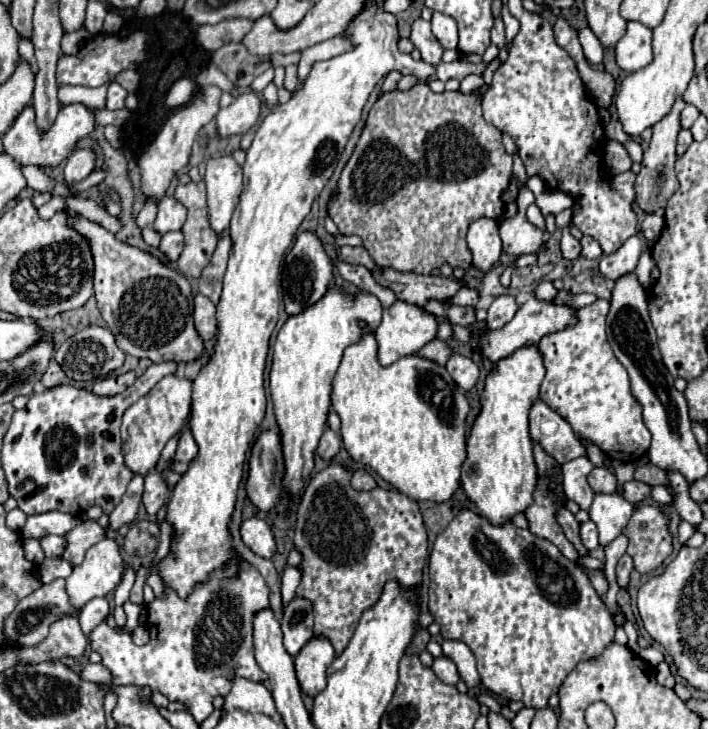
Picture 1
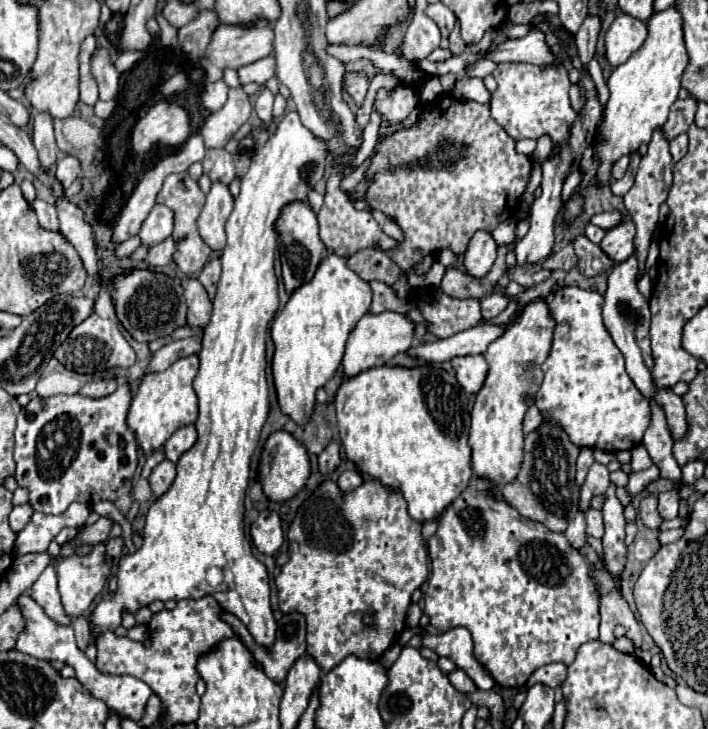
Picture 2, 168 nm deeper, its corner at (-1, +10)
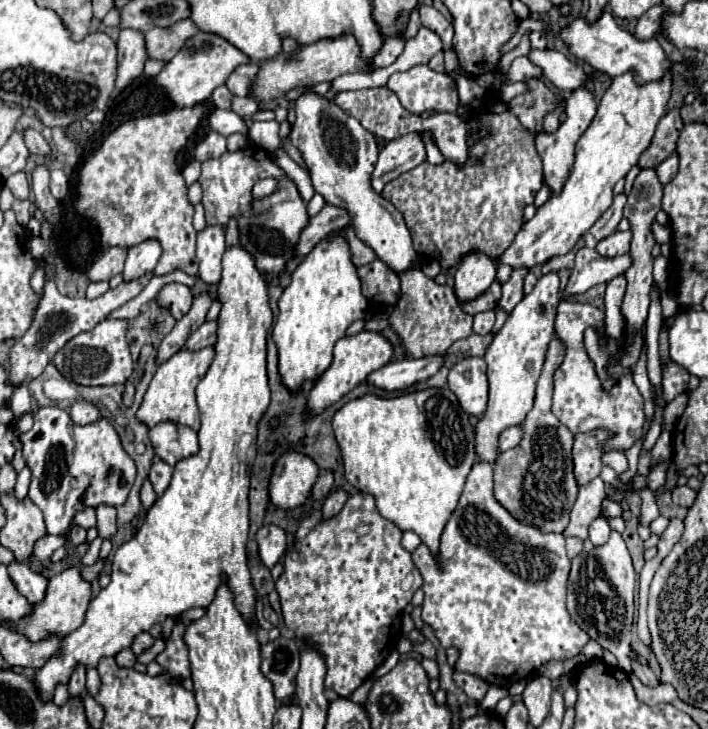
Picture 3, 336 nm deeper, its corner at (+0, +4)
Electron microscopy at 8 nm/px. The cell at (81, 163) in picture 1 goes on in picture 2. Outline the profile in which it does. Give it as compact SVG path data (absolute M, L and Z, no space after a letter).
M64 156L58 164L56 164L56 178L60 180L60 184L64 188L68 188L80 174L82 166L80 166L80 160L76 156Z

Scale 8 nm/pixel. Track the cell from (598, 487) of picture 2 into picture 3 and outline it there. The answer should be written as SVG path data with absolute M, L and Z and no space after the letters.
M601 478L591 480L591 484L579 488L579 496L571 508L569 526L563 530L563 536L575 536L579 540L587 540L589 524L599 518L601 502L605 498L605 484Z

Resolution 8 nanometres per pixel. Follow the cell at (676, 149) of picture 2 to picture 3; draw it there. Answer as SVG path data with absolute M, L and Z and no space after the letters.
M671 154L663 164L659 164L657 168L657 176L659 176L659 182L665 186L675 174L677 174L677 168L679 168L679 160L675 154Z

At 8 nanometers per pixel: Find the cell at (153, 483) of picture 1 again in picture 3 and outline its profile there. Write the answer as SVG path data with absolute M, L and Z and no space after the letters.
M155 462L153 466L151 466L151 472L149 472L149 482L153 484L153 490L157 492L157 496L161 496L165 490L167 490L167 486L169 486L169 482L171 482L171 476L173 476L173 468L169 466L169 464L165 464L165 462Z

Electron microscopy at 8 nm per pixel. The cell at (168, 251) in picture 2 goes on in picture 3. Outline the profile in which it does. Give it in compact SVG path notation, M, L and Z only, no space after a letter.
M147 274L147 276L143 276L143 280L135 280L135 284L119 284L115 290L107 290L103 296L99 296L95 300L63 296L57 292L55 284L51 280L47 280L45 294L33 316L31 328L25 332L25 336L21 340L15 342L15 346L9 352L9 382L21 384L25 376L37 378L45 370L49 360L57 354L57 350L61 350L65 346L65 342L75 338L79 332L87 332L87 330L95 328L109 312L113 312L115 308L119 308L125 302L129 302L131 298L135 298L145 288L145 284L149 282L151 276L153 274Z

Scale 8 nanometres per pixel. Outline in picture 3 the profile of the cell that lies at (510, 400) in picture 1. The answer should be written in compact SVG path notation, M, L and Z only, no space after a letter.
M557 272L543 274L537 280L533 292L525 294L523 300L511 310L511 314L505 320L505 326L497 332L497 336L493 338L493 342L485 352L487 378L489 378L489 404L483 420L479 420L477 424L477 434L475 434L475 452L481 460L493 464L497 458L495 444L499 432L503 432L509 426L521 424L527 412L533 408L535 384L541 374L547 344L555 334L553 322L559 302L561 302L561 292L559 292Z

